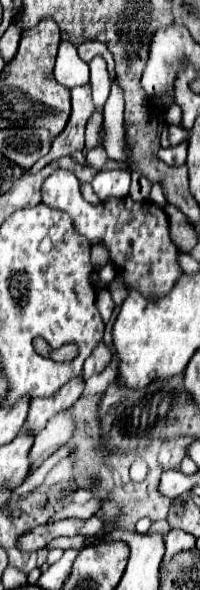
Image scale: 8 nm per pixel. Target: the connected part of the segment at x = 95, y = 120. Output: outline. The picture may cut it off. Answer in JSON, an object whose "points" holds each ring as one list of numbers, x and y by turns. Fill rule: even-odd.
{"points":[[93,111,93,115,87,121,87,143,85,151,91,151,99,147,99,133,103,129,103,111]]}

